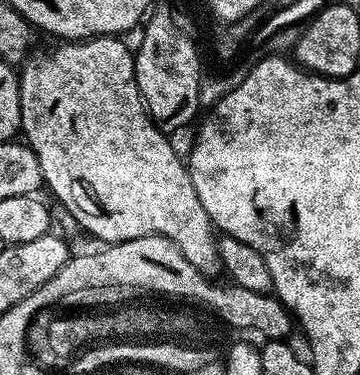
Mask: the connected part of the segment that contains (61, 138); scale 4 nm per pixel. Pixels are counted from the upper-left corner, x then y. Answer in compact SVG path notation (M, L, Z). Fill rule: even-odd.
M120 36L68 40L63 44L56 44L56 47L49 54L44 54L41 58L29 57L19 67L20 95L22 96L22 124L20 128L23 137L26 139L26 145L37 156L38 164L41 166L43 185L47 189L52 189L53 196L58 200L56 202L68 210L81 231L89 230L94 237L101 238L101 243L104 244L134 240L138 236L165 234L180 249L182 256L186 256L186 260L190 260L190 264L194 264L206 275L215 275L215 270L219 271L221 269L218 248L216 247L217 231L213 227L210 216L206 216L206 208L202 208L202 200L198 200L198 192L194 192L194 184L192 183L192 177L188 175L185 159L176 155L175 148L168 143L169 135L155 125L144 106L143 96L140 95L136 83L136 59L133 51L131 49L128 51L128 46L124 41L125 39Z

